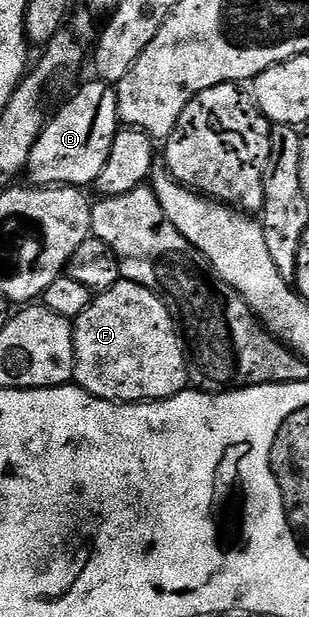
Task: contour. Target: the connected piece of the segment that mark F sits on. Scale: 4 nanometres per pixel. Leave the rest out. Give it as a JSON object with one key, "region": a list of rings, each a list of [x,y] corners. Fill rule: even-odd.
{"region":[[[122,278],[111,290],[94,295],[91,306],[73,321],[73,341],[73,380],[76,387],[95,398],[111,400],[114,404],[140,404],[178,396],[190,387],[189,361],[177,321],[156,294],[130,280]]]}

